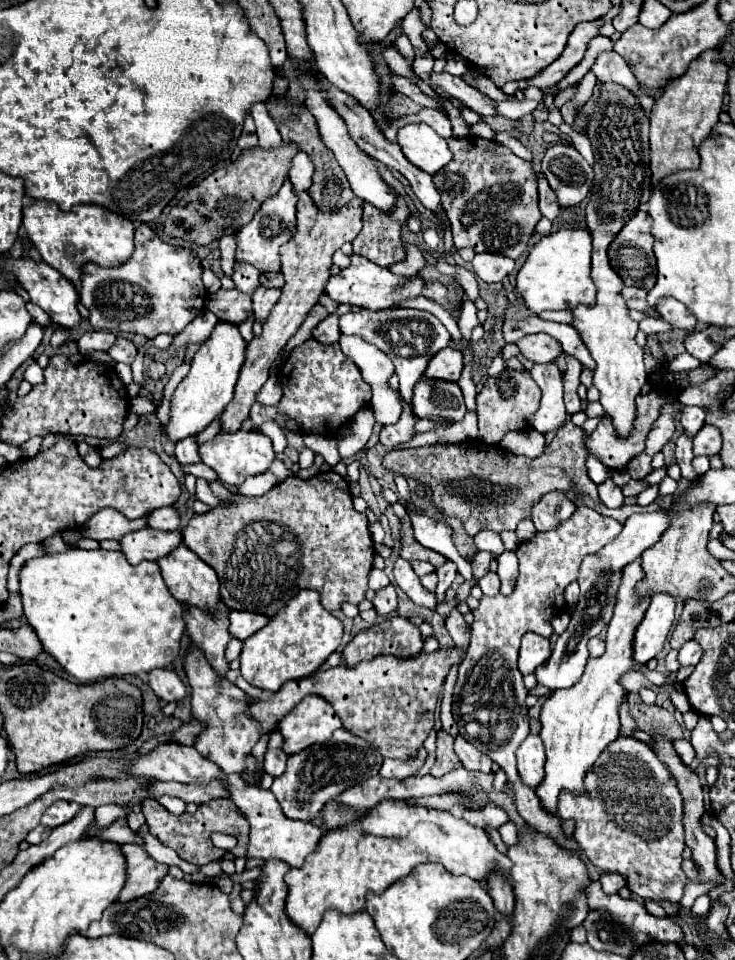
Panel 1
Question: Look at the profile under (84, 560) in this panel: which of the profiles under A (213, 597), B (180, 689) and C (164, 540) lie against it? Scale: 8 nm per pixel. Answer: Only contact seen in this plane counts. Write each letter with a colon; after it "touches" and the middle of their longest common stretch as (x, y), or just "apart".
A: touches (167, 585)
B: touches (158, 668)
C: touches (139, 562)

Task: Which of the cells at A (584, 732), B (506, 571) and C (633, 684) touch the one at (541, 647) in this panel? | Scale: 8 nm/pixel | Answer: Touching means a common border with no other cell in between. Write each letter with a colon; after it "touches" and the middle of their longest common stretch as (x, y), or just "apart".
A: apart
B: apart
C: apart

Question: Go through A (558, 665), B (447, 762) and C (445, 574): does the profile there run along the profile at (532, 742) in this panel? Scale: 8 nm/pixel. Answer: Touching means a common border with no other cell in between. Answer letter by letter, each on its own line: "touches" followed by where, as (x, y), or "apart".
A: apart
B: apart
C: apart

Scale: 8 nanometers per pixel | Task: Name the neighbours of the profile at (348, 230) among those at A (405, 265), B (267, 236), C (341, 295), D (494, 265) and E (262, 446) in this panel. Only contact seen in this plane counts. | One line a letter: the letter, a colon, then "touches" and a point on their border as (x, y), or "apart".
A: apart
B: touches (293, 234)
C: touches (326, 283)
D: apart
E: touches (232, 432)

